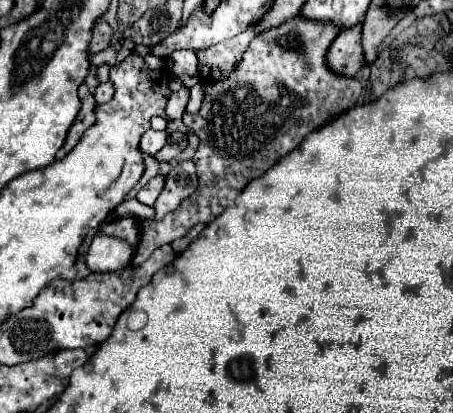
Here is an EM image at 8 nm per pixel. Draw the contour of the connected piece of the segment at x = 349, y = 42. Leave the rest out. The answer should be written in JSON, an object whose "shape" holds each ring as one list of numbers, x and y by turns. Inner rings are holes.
{"shape":[[361,24,355,28,343,28,329,48,327,64,333,72,343,76,355,76,355,72,365,64,361,46]]}

